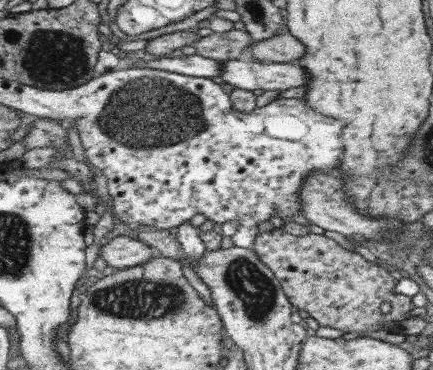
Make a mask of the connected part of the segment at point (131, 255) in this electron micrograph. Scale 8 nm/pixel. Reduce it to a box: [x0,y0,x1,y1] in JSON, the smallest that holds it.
[101,236,157,270]

